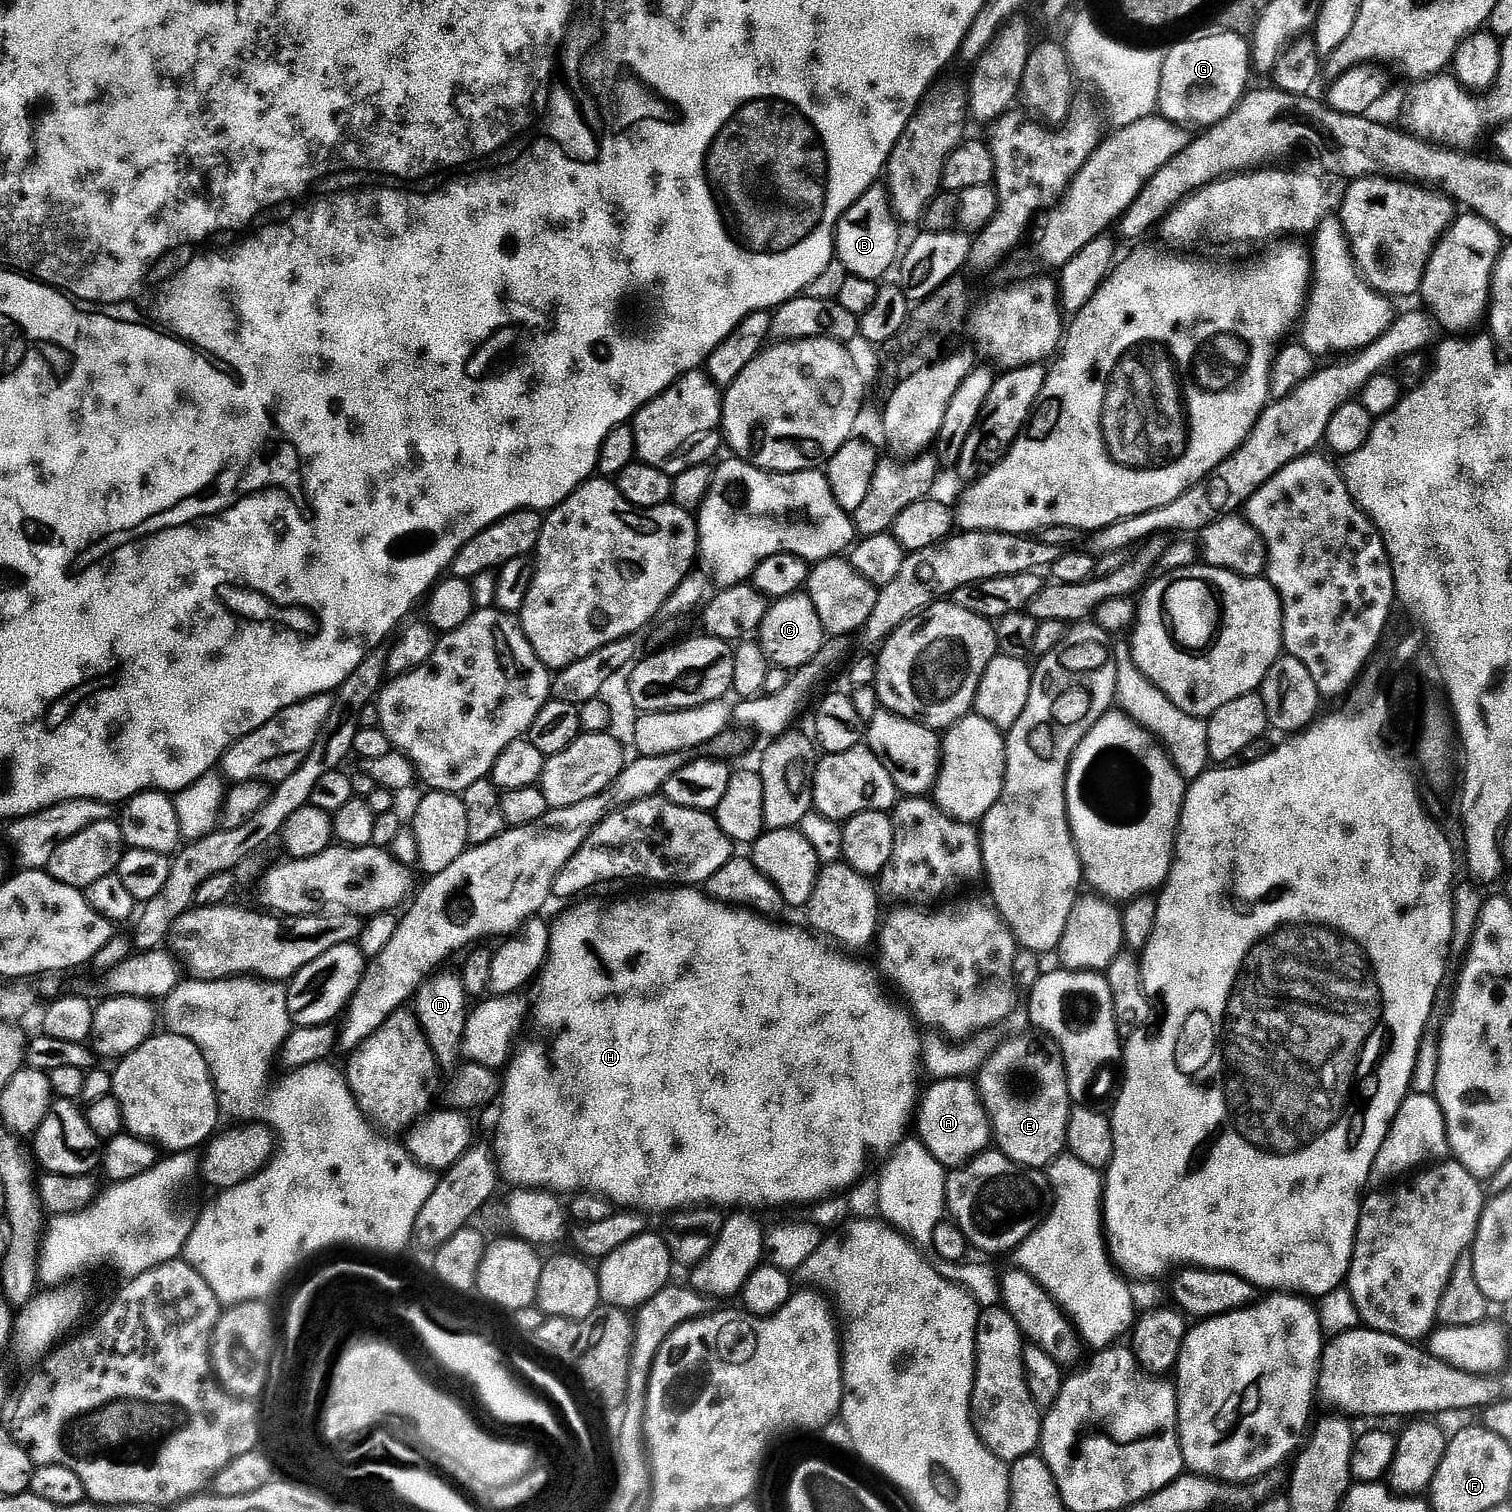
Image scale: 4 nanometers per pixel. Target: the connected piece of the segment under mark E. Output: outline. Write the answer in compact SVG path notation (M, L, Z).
M1032 1035L1036 1036L1016 1036L989 1055L978 1072L978 1091L988 1111L995 1147L1025 1170L1044 1170L1065 1151L1068 1142L1068 1113L1074 1104L1068 1095L1068 1075L1060 1047L1049 1036Z

